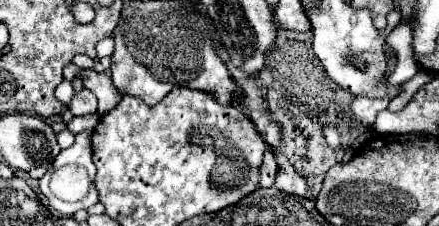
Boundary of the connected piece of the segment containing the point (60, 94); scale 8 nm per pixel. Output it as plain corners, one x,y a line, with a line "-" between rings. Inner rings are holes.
63,80
59,86
57,86
57,90
55,90
55,98
61,102
61,104
69,104
71,102
71,98
73,98
73,86
71,86
71,82
67,82
67,80

